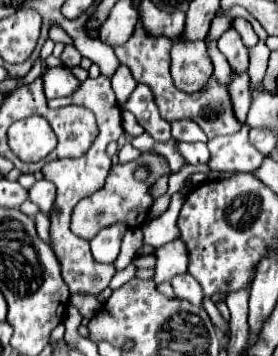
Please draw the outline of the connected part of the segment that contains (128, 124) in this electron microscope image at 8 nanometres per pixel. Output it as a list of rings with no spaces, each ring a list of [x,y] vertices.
[[[127,110],[123,112],[123,130],[125,130],[125,132],[129,132],[131,136],[139,136],[139,134],[143,134],[143,128],[135,122],[133,114],[129,114]]]

